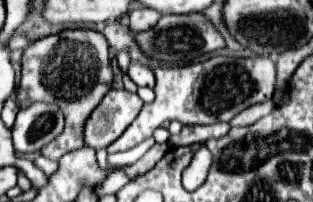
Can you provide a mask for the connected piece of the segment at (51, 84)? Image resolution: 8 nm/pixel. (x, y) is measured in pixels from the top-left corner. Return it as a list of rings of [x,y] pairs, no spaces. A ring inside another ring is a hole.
[[[68,29],[30,43],[22,55],[22,79],[16,91],[16,105],[24,109],[36,101],[56,101],[66,117],[66,131],[54,139],[54,147],[42,147],[40,153],[58,161],[64,153],[84,147],[84,121],[88,113],[112,89],[112,63],[108,41],[102,33],[90,29]]]

